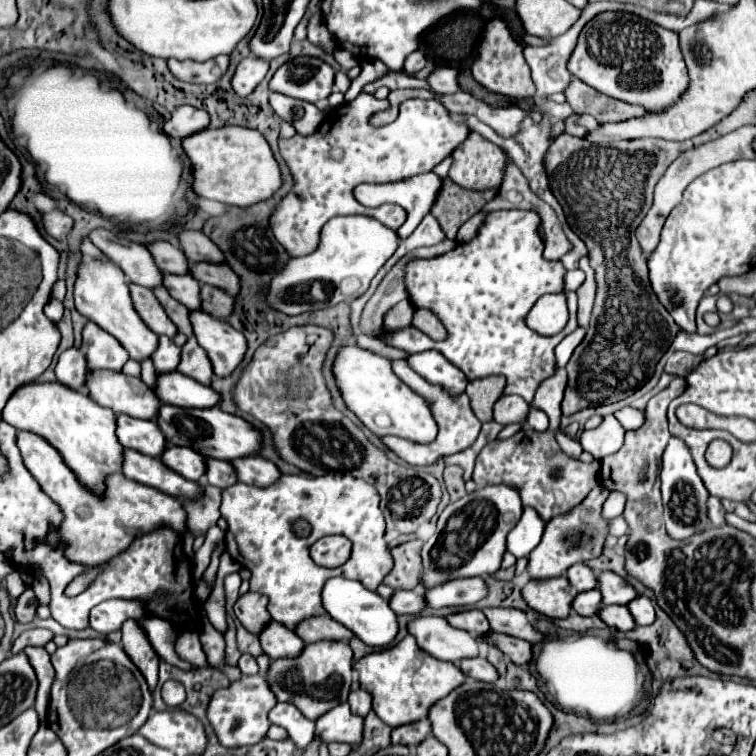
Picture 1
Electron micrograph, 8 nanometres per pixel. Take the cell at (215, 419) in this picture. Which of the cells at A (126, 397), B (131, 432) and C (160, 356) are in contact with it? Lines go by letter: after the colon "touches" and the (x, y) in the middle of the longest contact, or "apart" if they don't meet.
A: touches (157, 411)
B: touches (159, 430)
C: apart

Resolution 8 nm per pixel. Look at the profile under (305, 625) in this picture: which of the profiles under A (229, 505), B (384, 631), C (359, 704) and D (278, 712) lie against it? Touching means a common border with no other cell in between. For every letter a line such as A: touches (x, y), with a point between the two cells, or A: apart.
A: touches (308, 616)
B: touches (341, 623)
C: apart
D: apart

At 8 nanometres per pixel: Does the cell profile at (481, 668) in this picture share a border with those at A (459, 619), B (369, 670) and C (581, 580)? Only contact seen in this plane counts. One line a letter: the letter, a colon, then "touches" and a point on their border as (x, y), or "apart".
A: apart
B: touches (461, 671)
C: apart

